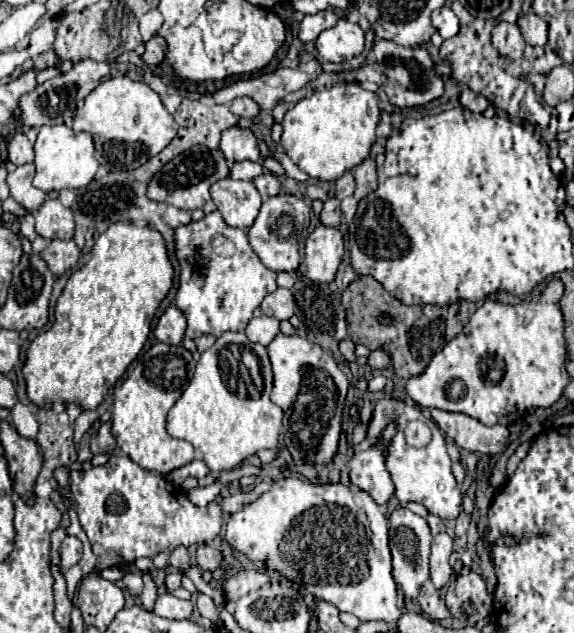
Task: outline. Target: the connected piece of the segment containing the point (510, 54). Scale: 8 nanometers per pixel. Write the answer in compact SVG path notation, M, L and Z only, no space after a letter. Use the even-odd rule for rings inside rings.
M500 21L494 29L492 29L492 45L500 51L502 57L508 59L520 59L524 53L524 39L520 35L520 29L516 23L506 23Z

